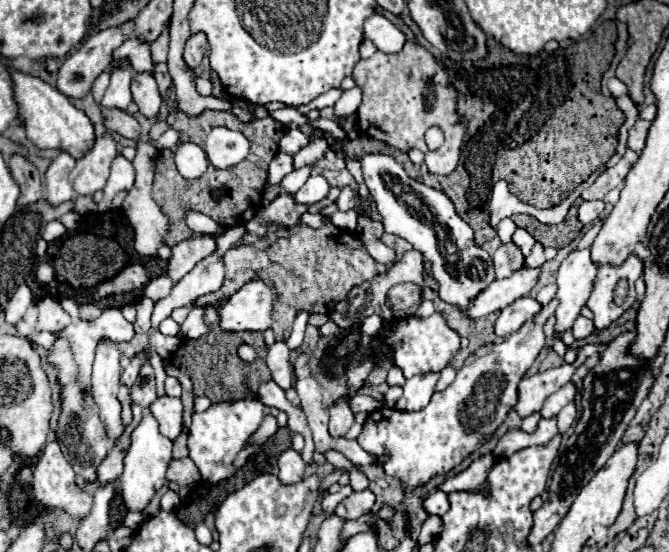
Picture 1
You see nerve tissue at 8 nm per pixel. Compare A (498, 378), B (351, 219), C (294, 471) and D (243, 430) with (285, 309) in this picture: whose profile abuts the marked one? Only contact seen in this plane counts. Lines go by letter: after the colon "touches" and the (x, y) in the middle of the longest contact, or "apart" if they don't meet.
A: apart
B: touches (340, 227)
C: apart
D: apart

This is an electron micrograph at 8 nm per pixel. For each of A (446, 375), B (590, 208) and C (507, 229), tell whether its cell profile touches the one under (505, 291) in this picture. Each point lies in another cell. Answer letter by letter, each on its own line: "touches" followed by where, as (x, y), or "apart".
A: apart
B: apart
C: apart

